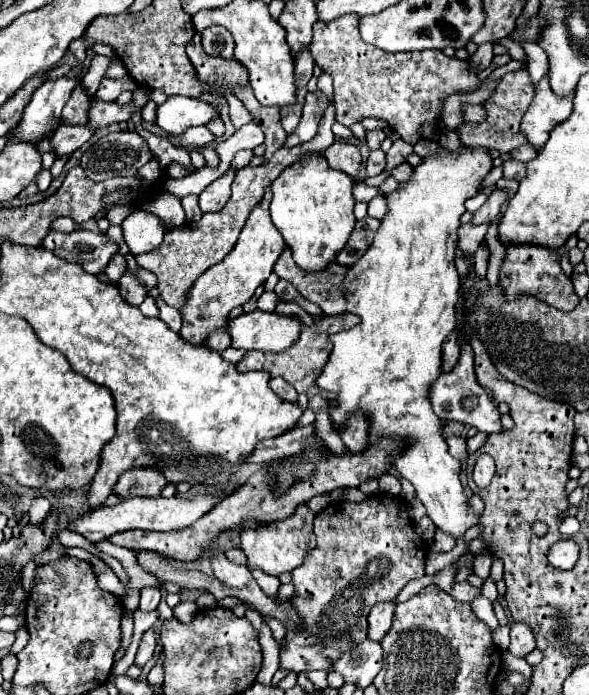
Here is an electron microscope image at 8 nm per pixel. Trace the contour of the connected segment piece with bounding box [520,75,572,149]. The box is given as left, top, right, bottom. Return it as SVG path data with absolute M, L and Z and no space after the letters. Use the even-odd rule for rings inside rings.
M544 75L544 79L536 87L536 97L534 97L532 105L528 107L526 115L522 117L520 131L522 131L522 135L526 135L530 145L540 149L546 143L550 131L558 123L562 123L564 119L570 117L570 111L572 111L572 97L558 99L550 91L548 77Z

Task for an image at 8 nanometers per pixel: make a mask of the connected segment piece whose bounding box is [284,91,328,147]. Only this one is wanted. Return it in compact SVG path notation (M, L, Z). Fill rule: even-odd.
M314 91L314 93L306 93L306 101L302 107L302 117L300 117L300 125L296 127L294 135L288 135L284 147L294 147L300 145L304 141L310 141L316 135L318 123L324 115L328 107L328 99L322 91Z

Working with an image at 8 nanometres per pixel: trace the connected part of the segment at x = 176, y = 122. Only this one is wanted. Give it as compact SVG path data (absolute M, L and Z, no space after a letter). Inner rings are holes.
M174 95L174 97L168 97L166 103L158 105L158 109L156 109L156 125L160 129L164 129L166 133L178 135L178 133L184 133L188 127L204 125L214 115L218 115L214 105L210 105L210 103L202 101L202 99Z

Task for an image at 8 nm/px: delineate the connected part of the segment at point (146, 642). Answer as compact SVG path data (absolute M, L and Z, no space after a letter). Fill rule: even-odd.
M146 631L146 633L142 635L140 649L138 649L138 655L136 655L136 661L134 661L134 665L138 665L138 667L144 667L144 665L148 663L148 659L154 655L154 647L156 647L154 631Z

